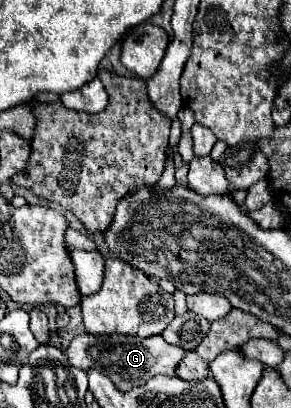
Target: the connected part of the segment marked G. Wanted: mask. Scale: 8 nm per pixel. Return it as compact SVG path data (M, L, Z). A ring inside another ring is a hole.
M77 335L71 345L67 347L65 355L69 357L69 363L87 371L89 367L99 369L105 373L119 391L131 391L133 387L145 385L147 379L157 375L175 377L175 369L179 361L187 355L185 349L179 349L177 345L171 345L163 341L161 335L155 337L131 337L131 335Z

